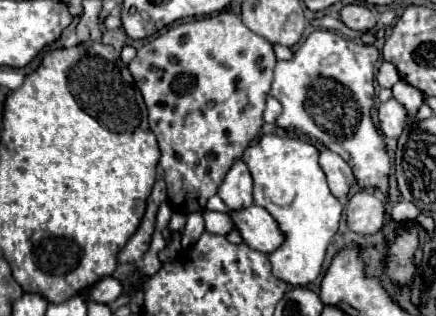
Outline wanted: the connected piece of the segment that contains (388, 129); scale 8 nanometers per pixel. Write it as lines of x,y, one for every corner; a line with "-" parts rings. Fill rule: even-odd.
389,99
387,103
381,103
379,107
379,129
389,139
399,139
399,133
403,131
403,125
407,121
407,109
395,99

